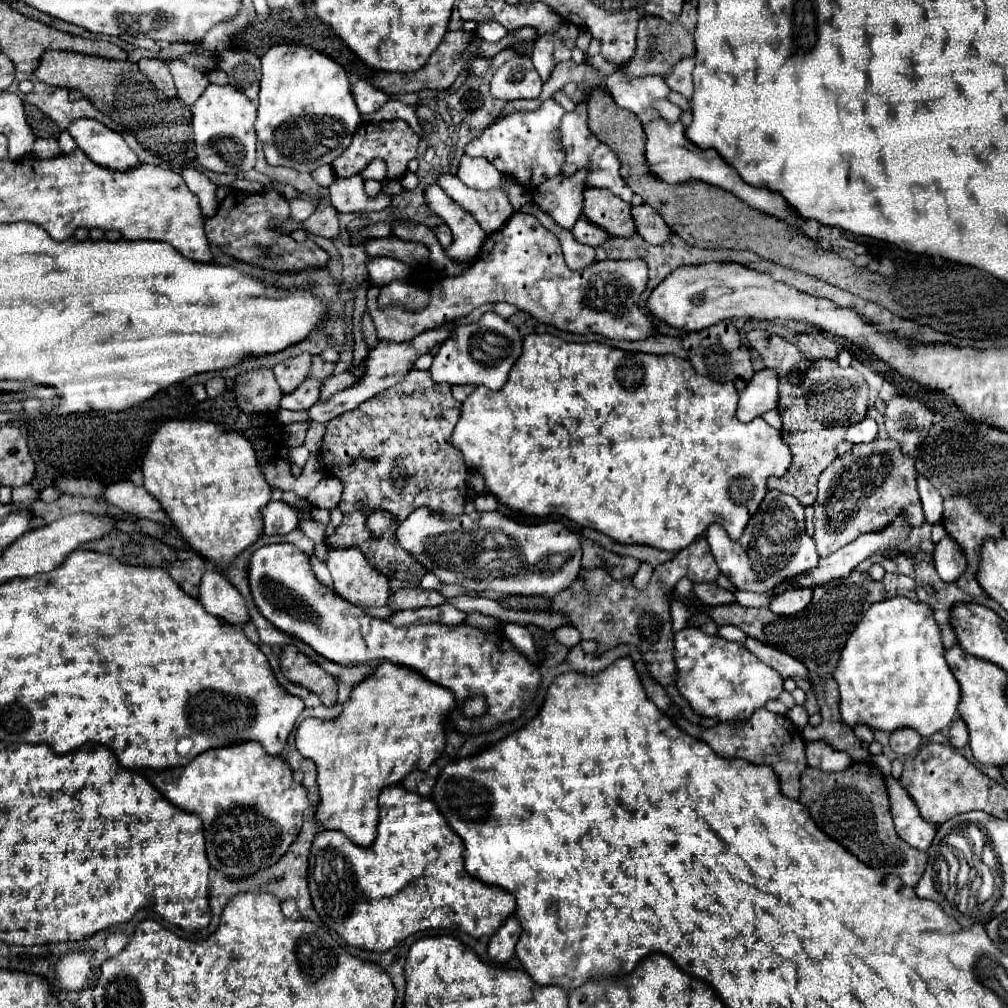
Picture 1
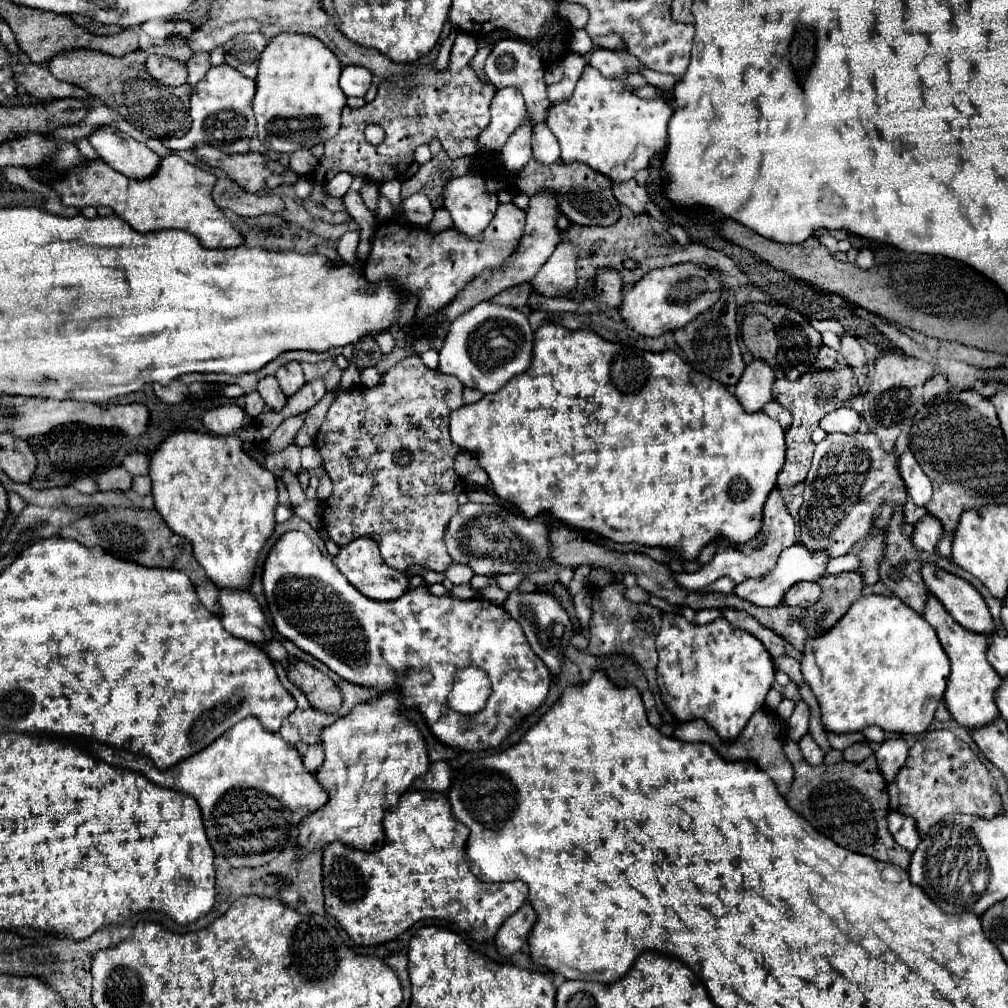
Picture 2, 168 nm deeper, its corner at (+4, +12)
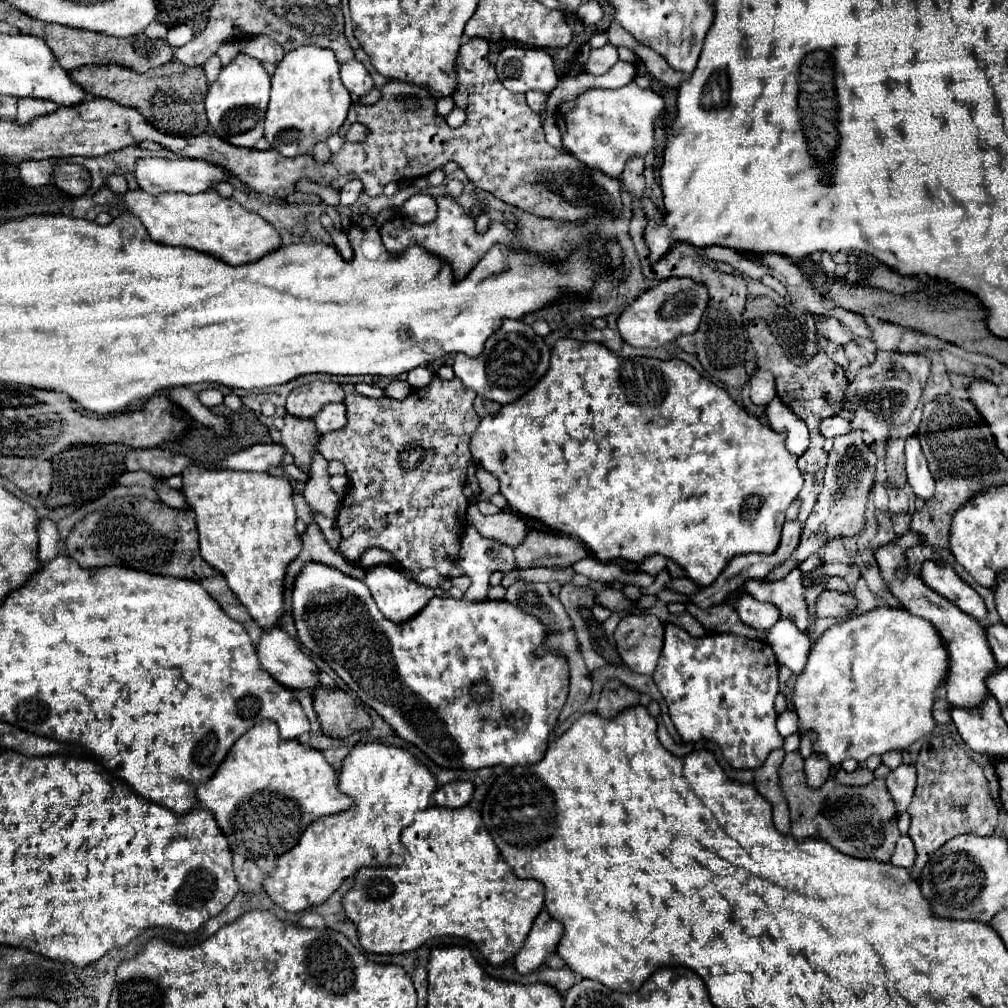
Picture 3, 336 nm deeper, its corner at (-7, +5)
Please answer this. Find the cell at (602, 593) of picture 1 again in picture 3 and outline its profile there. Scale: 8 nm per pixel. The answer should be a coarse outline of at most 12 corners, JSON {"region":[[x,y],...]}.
{"region":[[629,614],[615,630],[623,662],[653,674],[663,622]]}

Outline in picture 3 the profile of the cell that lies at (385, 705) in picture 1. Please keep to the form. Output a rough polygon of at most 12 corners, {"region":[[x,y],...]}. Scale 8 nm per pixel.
{"region":[[407,750],[345,758],[355,806],[311,822],[263,880],[287,912],[359,868],[403,864],[399,834],[437,782]]}

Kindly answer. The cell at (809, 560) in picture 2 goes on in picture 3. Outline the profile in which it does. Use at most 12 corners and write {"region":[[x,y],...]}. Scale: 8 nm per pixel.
{"region":[[747,594],[731,602],[743,624],[769,630],[779,620],[773,604]]}

